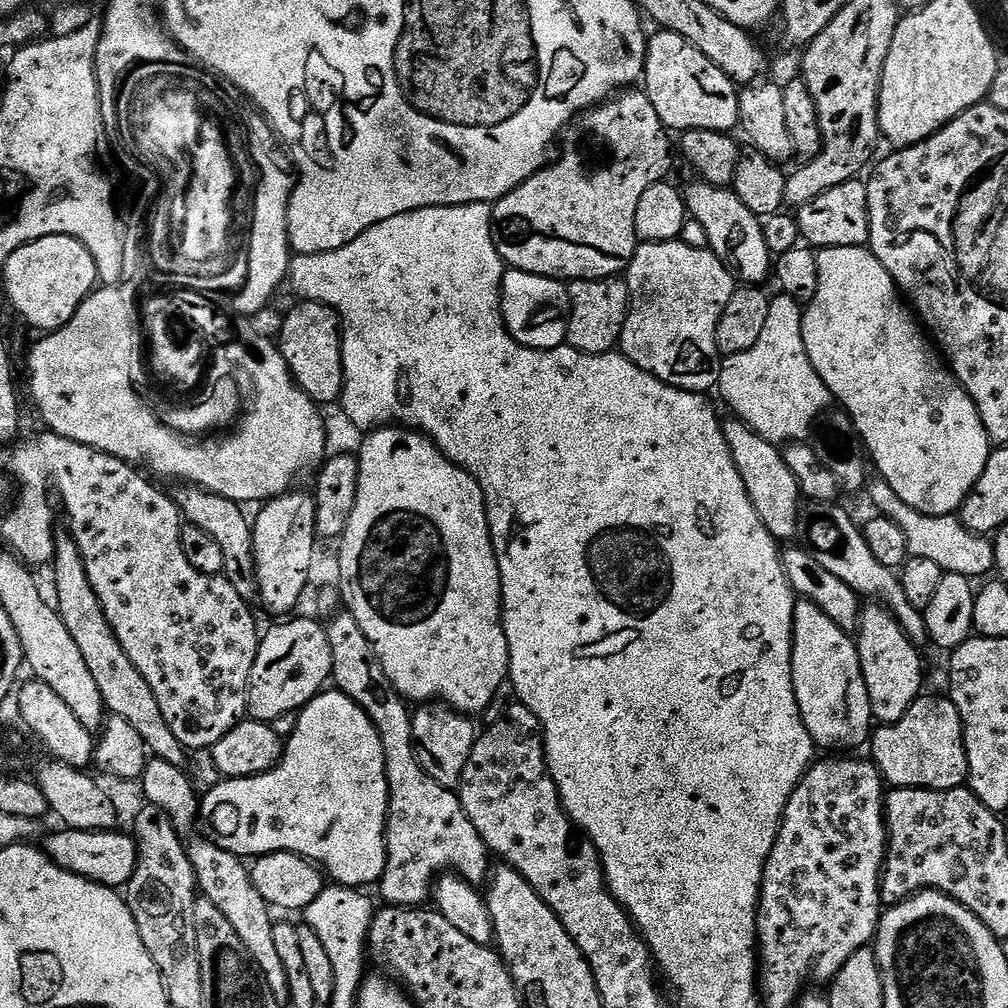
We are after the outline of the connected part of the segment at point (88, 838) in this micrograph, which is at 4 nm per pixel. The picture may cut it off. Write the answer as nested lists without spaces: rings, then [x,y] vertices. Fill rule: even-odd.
[[[121,830],[110,832],[60,831],[64,832],[54,833],[48,841],[43,841],[42,844],[53,864],[107,888],[120,890],[130,882],[136,865],[136,842],[129,833],[127,836],[126,833],[120,832]]]

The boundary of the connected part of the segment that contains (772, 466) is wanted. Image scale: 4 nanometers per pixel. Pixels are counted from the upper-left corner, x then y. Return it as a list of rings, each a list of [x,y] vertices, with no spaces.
[[[728,418],[723,421],[723,425],[726,446],[730,446],[734,466],[738,466],[738,474],[742,474],[742,482],[746,482],[746,494],[750,494],[750,502],[754,502],[754,510],[758,518],[762,518],[762,526],[766,526],[768,533],[777,542],[795,541],[792,539],[800,528],[802,497],[798,478],[790,474],[790,466],[786,466],[783,451],[752,431],[752,427],[745,420]]]

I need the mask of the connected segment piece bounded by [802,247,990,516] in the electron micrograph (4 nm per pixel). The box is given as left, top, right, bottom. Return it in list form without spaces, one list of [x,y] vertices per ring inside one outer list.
[[[867,247],[822,248],[816,252],[816,261],[818,262],[818,294],[814,294],[814,298],[804,308],[802,338],[806,342],[806,354],[810,354],[810,362],[814,366],[814,370],[818,370],[818,378],[822,378],[822,382],[826,382],[826,386],[832,391],[835,403],[840,404],[839,407],[852,419],[852,425],[855,426],[860,441],[864,443],[871,463],[873,460],[877,470],[880,471],[877,472],[879,479],[885,480],[894,490],[894,494],[898,494],[898,498],[902,498],[902,502],[914,506],[914,510],[927,516],[946,516],[955,513],[978,482],[982,470],[986,470],[990,451],[988,435],[982,426],[982,418],[978,414],[970,394],[966,394],[966,390],[952,375],[947,363],[938,355],[937,349],[933,347],[929,337],[922,331],[921,325],[914,319],[909,305],[902,299],[902,293],[890,278],[886,266],[882,266],[882,262],[878,262],[878,258],[871,250]]]

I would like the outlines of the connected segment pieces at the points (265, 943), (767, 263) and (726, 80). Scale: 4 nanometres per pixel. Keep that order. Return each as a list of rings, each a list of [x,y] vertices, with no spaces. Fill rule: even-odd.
[[[207,838],[192,841],[189,839],[186,847],[190,862],[194,866],[199,895],[203,899],[214,902],[214,906],[218,906],[218,910],[222,910],[222,914],[229,920],[230,926],[234,926],[238,938],[242,938],[246,950],[250,950],[254,962],[258,962],[258,966],[264,972],[266,982],[277,1000],[287,1001],[286,966],[282,966],[282,958],[278,954],[277,948],[274,947],[274,917],[272,917],[274,912],[266,902],[266,898],[262,898],[262,894],[258,894],[257,888],[254,887],[249,865],[241,857],[235,856],[233,852],[222,850]]]
[[[695,182],[683,189],[688,215],[706,229],[708,248],[726,265],[741,285],[760,286],[774,272],[774,257],[766,246],[766,234],[761,217],[755,216],[738,198],[731,187],[716,188],[712,184]]]
[[[667,30],[657,32],[660,33],[656,37],[653,35],[648,42],[642,88],[648,93],[650,102],[654,102],[654,110],[658,110],[658,118],[662,118],[664,127],[676,134],[683,134],[691,128],[731,133],[740,123],[740,92],[736,81],[718,70],[718,66],[714,66],[702,50],[682,38],[682,34]]]

